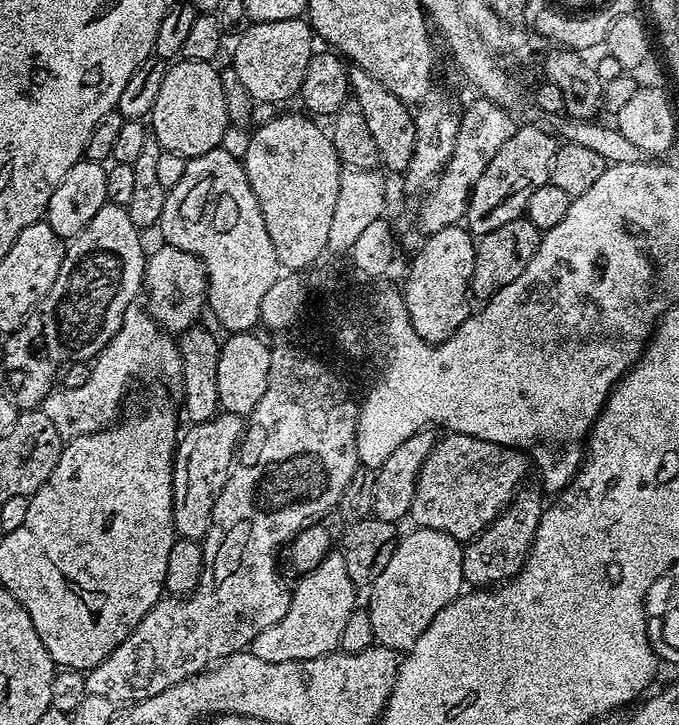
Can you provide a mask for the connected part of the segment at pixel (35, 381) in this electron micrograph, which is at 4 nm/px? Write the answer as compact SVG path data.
M123 204L102 206L94 218L90 218L90 226L82 230L72 240L67 241L62 258L62 270L58 270L58 278L54 278L54 286L36 303L32 313L24 320L24 325L18 331L11 333L4 344L4 372L6 383L16 401L17 409L36 410L43 405L49 392L57 383L56 371L60 363L67 358L72 364L91 362L100 355L103 348L113 343L125 327L124 315L128 308L133 307L132 300L141 295L144 287L144 265L146 251L140 241L141 229L130 222L130 214Z

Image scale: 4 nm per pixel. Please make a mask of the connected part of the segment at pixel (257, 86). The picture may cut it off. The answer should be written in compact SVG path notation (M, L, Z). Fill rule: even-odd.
M307 19L279 20L278 22L249 23L247 30L239 33L236 49L232 52L230 66L242 78L242 86L250 90L253 101L265 100L268 104L276 104L279 100L288 100L297 95L302 86L302 78L306 78L306 66L310 66L310 58L314 51L314 33Z

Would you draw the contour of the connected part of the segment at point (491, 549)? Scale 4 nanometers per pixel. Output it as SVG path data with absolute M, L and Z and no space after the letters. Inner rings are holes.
M525 483L497 520L464 544L462 574L465 585L484 590L489 586L499 586L518 575L532 549L545 507L546 493L543 487L539 483Z

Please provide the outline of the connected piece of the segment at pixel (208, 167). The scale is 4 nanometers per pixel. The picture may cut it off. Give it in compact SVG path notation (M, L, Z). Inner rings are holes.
M221 146L188 160L178 186L167 189L158 231L164 235L163 243L186 250L186 254L194 254L204 263L204 272L208 275L207 311L212 311L225 333L231 334L253 331L257 327L255 324L261 323L262 300L270 286L280 279L282 269L278 254L274 254L274 242L270 242L270 234L266 231L266 222L262 222L258 198L254 198L254 190L250 190L250 178L246 178L244 165L226 149Z

